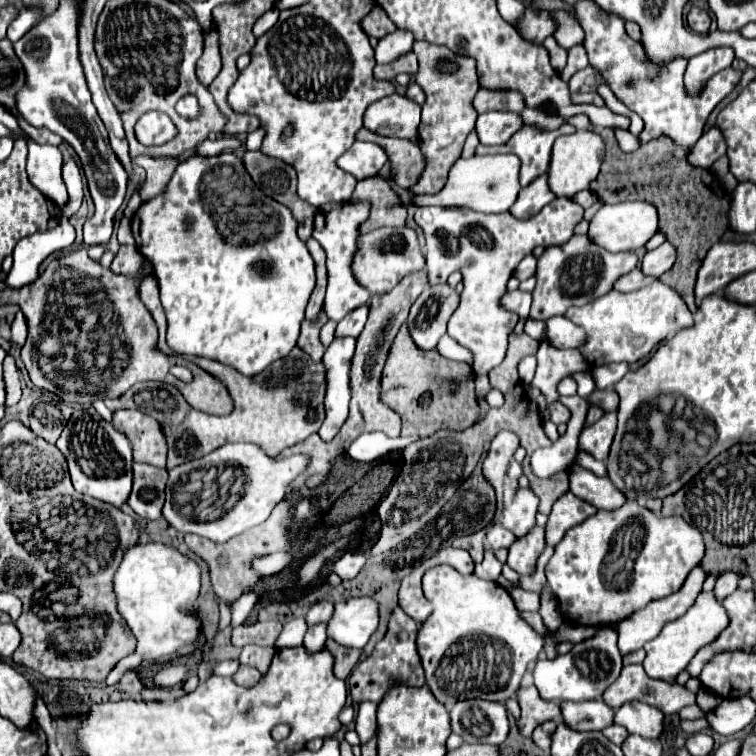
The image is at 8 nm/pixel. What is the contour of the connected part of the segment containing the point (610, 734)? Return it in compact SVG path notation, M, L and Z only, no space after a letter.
M610 725L608 729L602 729L602 733L616 745L622 745L622 741L628 737L628 731L624 727L620 727L620 725Z

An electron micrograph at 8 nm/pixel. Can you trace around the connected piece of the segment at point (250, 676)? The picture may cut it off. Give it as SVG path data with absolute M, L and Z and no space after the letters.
M249 666L241 667L236 675L232 675L232 679L234 679L234 683L238 683L238 685L250 687L250 685L256 685L256 683L258 683L260 671L256 671L255 668Z

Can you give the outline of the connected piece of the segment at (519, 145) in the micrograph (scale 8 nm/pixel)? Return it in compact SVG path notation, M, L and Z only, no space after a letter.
M564 123L556 131L540 131L536 127L522 127L520 131L516 131L510 137L508 143L494 145L494 147L478 145L476 153L478 155L514 153L520 159L520 183L522 183L522 187L526 187L530 181L534 181L536 177L540 177L548 171L550 149L552 149L552 143L556 141L556 137L574 133L574 131L576 131L576 127L572 127L570 123Z

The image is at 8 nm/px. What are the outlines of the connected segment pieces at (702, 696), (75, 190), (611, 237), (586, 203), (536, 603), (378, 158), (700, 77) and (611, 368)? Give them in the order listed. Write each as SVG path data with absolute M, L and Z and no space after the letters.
M700 687L700 689L698 689L698 695L696 695L696 703L702 707L704 713L708 713L708 711L712 711L716 705L722 703L722 697L718 697L718 695L714 695L712 691Z
M68 159L62 167L62 177L64 177L64 183L66 183L66 189L68 189L68 203L64 205L62 213L64 217L72 217L78 213L80 209L80 203L82 203L82 177L80 177L80 169L78 165L74 163L74 159Z
M630 201L630 203L616 203L616 205L604 205L592 219L588 237L600 245L602 249L608 249L610 253L620 251L636 251L644 247L644 243L658 231L658 215L656 209L650 203L644 201Z
M586 189L586 191L576 193L576 195L572 197L572 201L576 201L580 207L588 209L588 207L592 207L592 205L596 203L596 195L592 195L592 191L590 191L590 189Z
M517 586L511 593L511 597L520 611L538 612L540 607L540 597L538 594L524 591Z
M356 141L340 159L338 159L338 167L342 167L344 171L352 173L358 181L368 179L378 175L378 171L384 167L386 163L386 153L382 151L380 145L376 143L362 143Z
M714 47L690 59L688 69L684 73L686 93L690 97L698 97L706 85L706 81L716 73L728 67L734 61L734 51L730 47Z
M620 361L620 363L612 363L612 365L602 365L602 367L594 367L594 381L598 389L610 389L614 387L628 371L628 363Z

